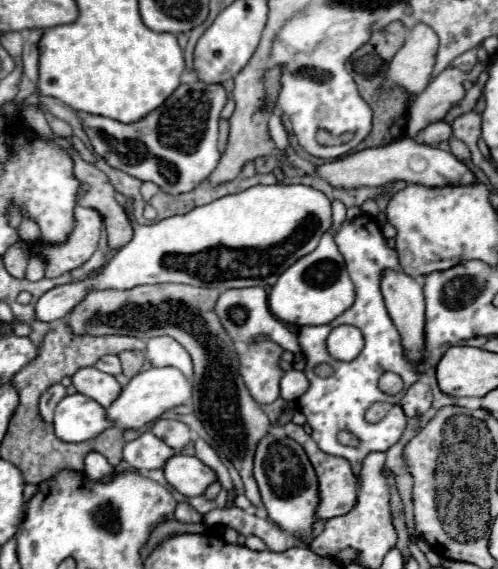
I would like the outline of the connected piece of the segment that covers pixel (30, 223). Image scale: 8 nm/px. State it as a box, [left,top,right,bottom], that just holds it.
[16,217,40,241]

